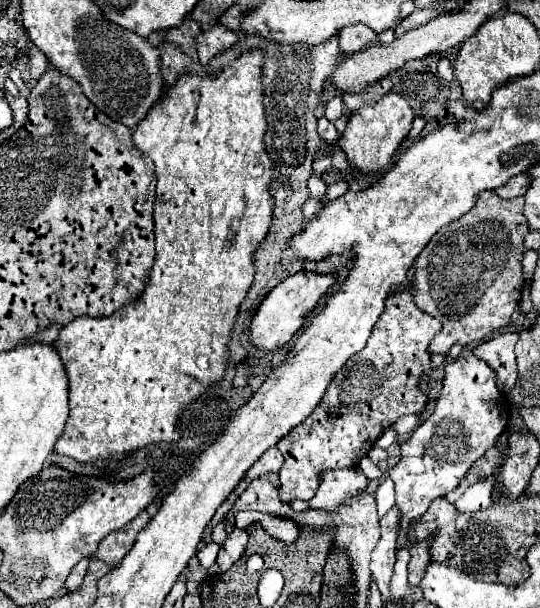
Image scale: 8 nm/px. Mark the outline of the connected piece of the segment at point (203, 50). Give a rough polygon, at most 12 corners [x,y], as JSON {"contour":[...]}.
{"contour":[[226,26],[204,30],[196,38],[200,62],[230,50],[240,38]]}

